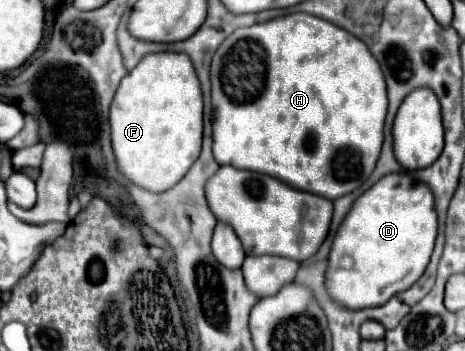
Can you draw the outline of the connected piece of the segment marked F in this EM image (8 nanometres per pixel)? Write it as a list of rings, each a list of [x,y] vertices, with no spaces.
[[[151,53],[127,73],[111,103],[111,141],[123,175],[161,193],[179,183],[197,161],[203,141],[203,91],[185,53]]]

